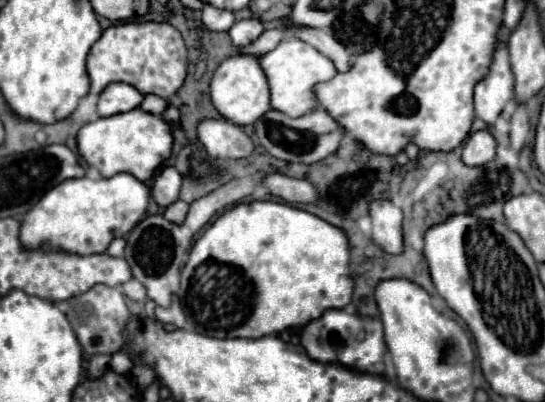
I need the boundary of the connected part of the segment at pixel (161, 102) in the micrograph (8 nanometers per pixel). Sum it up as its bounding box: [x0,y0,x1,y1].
[140,95,168,115]

